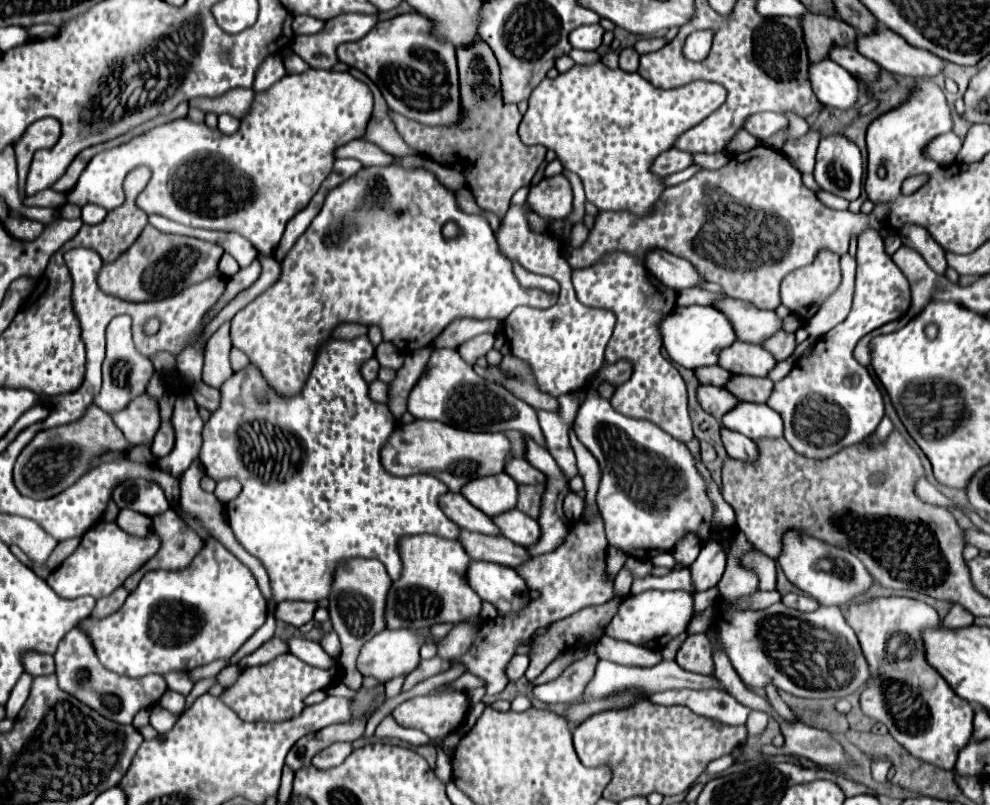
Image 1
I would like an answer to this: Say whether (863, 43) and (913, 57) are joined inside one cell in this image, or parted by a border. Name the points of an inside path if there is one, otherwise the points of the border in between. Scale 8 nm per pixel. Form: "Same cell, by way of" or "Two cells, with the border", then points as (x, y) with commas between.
Same cell, by way of (889, 45)

